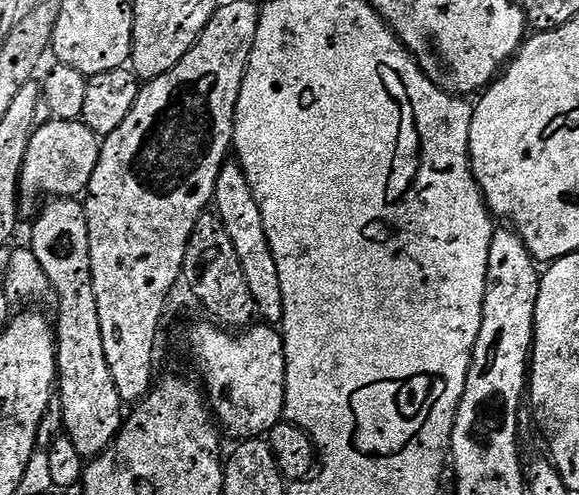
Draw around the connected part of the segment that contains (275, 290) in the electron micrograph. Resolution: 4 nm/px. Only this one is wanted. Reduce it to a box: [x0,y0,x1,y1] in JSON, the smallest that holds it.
[213,161,282,324]

